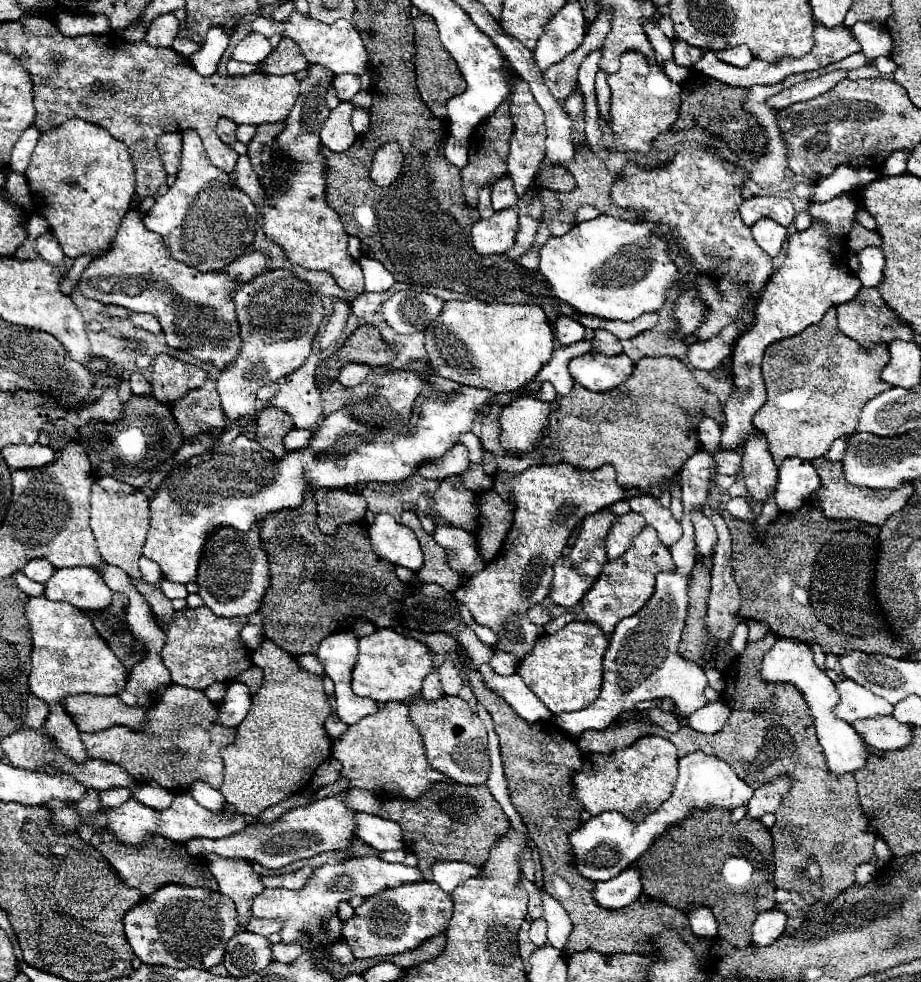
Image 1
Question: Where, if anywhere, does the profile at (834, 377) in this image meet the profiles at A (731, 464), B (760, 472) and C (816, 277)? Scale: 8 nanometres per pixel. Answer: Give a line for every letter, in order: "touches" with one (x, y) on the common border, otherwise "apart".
A: apart
B: touches (767, 447)
C: touches (762, 361)

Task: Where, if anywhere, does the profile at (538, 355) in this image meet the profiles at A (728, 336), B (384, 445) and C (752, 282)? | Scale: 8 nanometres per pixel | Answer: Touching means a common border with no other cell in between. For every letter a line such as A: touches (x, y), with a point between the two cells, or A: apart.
A: apart
B: touches (479, 387)
C: apart

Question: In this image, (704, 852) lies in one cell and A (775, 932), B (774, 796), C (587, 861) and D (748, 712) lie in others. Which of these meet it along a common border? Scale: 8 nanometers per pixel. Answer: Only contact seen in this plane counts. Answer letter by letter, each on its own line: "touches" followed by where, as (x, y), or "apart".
A: touches (754, 921)
B: touches (753, 819)
C: touches (675, 825)
D: touches (773, 858)

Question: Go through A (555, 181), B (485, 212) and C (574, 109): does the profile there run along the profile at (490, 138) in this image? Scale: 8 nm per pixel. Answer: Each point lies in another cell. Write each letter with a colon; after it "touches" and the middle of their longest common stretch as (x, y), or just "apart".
A: apart
B: touches (478, 194)
C: apart

